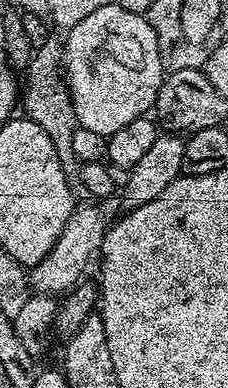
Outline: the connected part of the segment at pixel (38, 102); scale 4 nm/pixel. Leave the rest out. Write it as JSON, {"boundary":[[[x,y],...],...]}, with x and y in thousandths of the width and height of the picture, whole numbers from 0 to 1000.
{"boundary":[[[237,95],[162,119],[149,144],[114,175],[114,209],[96,235],[96,278],[110,299],[193,330],[197,345],[228,358],[250,405],[294,436],[338,433],[346,415],[316,399],[316,338],[342,330],[325,271],[311,265],[303,216],[281,191],[281,126],[268,108]]]}

